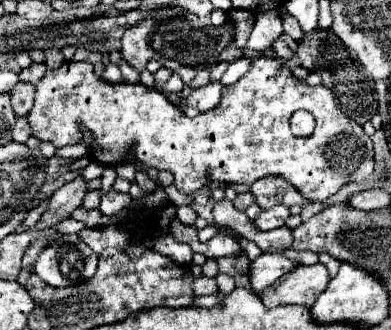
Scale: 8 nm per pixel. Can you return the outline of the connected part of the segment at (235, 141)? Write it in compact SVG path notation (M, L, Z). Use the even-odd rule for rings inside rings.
M270 56L250 58L250 70L236 84L222 88L220 104L208 112L200 112L194 118L182 114L182 110L178 110L162 92L154 88L126 82L110 84L94 74L94 66L90 62L64 62L60 68L48 70L36 84L36 102L28 114L28 122L36 138L50 140L58 148L80 142L80 128L88 128L94 138L92 156L104 166L122 162L126 150L134 148L136 142L136 160L142 160L156 170L172 172L174 186L184 194L200 190L208 178L216 182L236 182L250 186L258 178L280 176L290 182L306 200L326 202L346 184L364 182L374 172L374 148L370 136L366 136L362 126L336 106L332 90L324 84L310 86L306 80L296 78L280 58ZM296 110L308 110L314 116L316 128L312 136L298 138L290 132L290 116Z

